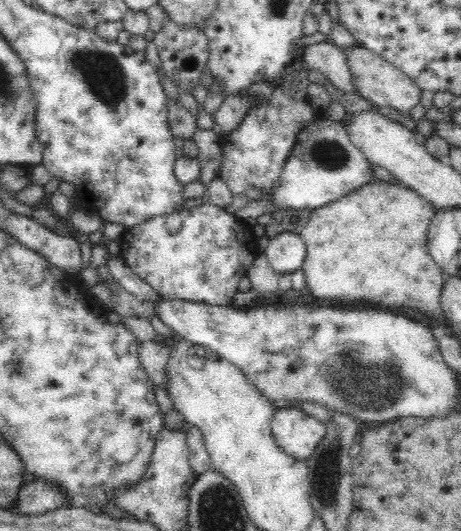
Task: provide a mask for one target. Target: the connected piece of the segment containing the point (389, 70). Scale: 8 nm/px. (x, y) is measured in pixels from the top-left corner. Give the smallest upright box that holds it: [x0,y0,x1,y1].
[344,45,422,114]

